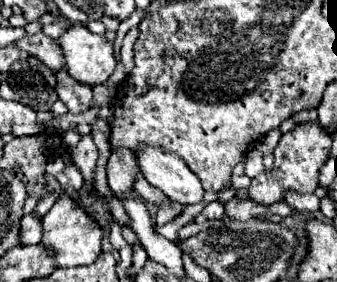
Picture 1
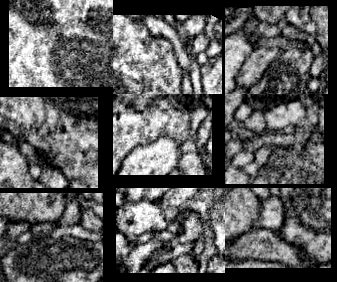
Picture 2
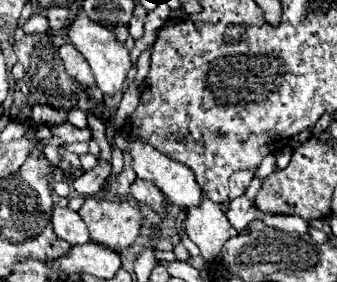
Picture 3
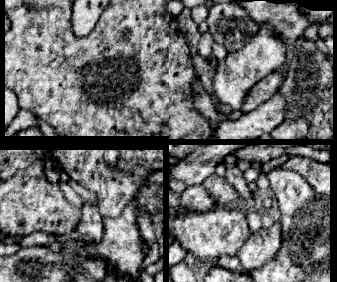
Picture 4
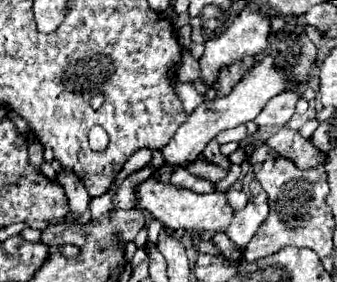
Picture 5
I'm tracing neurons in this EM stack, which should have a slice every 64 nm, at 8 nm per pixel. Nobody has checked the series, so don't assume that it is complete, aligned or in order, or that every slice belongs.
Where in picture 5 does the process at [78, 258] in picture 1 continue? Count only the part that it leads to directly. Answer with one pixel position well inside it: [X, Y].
[174, 208]

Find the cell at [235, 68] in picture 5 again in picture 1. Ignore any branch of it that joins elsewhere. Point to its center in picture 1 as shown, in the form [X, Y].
[38, 45]

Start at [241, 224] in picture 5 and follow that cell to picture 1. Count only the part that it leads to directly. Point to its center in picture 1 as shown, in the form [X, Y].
[29, 230]

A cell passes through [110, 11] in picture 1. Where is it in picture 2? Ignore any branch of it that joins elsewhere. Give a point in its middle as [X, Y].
[195, 26]

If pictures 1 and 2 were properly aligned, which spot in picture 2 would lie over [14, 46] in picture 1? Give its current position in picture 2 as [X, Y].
[291, 57]

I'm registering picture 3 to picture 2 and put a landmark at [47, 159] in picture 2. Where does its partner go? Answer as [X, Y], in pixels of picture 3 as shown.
[272, 152]

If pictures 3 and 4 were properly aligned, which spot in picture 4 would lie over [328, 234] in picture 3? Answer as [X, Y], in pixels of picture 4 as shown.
[7, 246]

